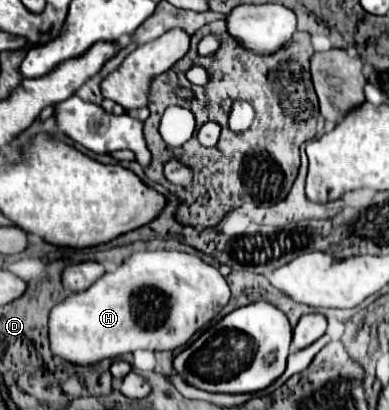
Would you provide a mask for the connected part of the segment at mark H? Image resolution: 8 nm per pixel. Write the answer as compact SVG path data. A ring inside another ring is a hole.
M140 251L128 257L114 273L106 273L92 287L74 293L50 311L50 349L54 355L76 363L94 365L102 359L118 359L136 349L174 351L212 321L230 301L230 287L222 273L196 255L182 251Z

